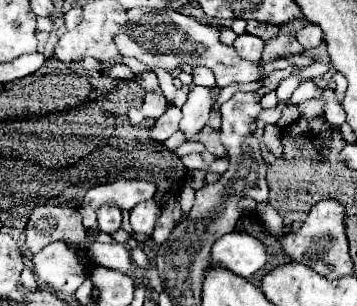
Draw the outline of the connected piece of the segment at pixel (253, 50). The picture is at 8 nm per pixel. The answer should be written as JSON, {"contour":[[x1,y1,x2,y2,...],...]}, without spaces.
{"contour":[[240,34,234,42,234,48,242,58,258,62,262,56,262,50,264,50,264,40,258,36,252,36,252,34]]}

